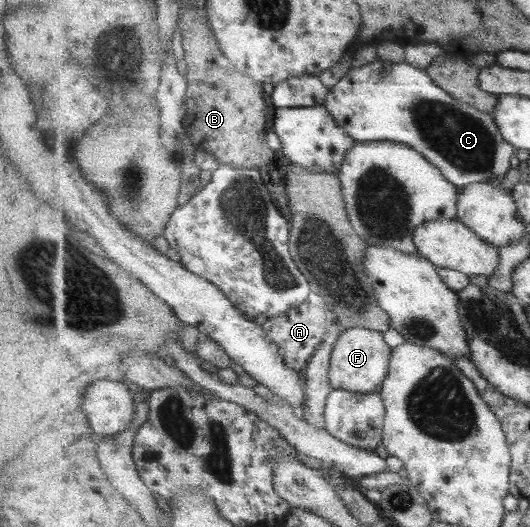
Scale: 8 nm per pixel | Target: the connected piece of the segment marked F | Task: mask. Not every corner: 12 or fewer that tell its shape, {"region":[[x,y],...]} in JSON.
{"region":[[345,329],[330,358],[335,389],[380,393],[394,348]]}

